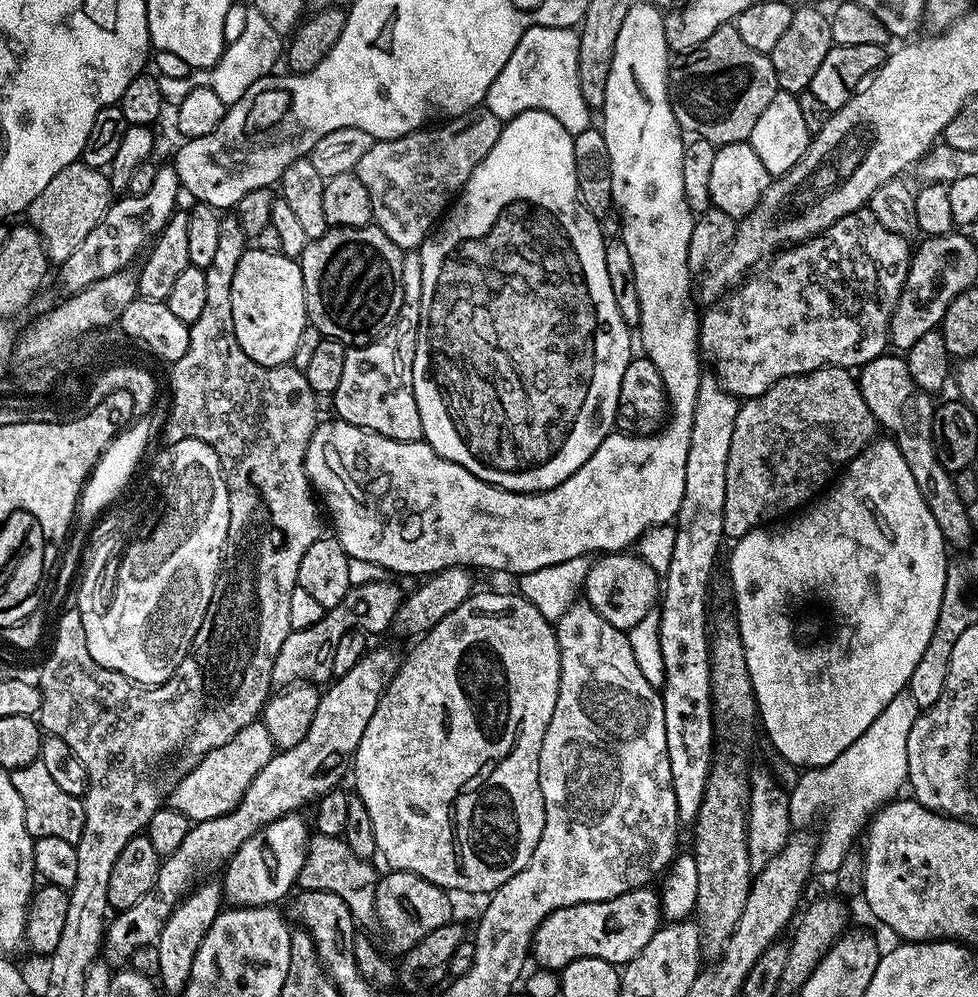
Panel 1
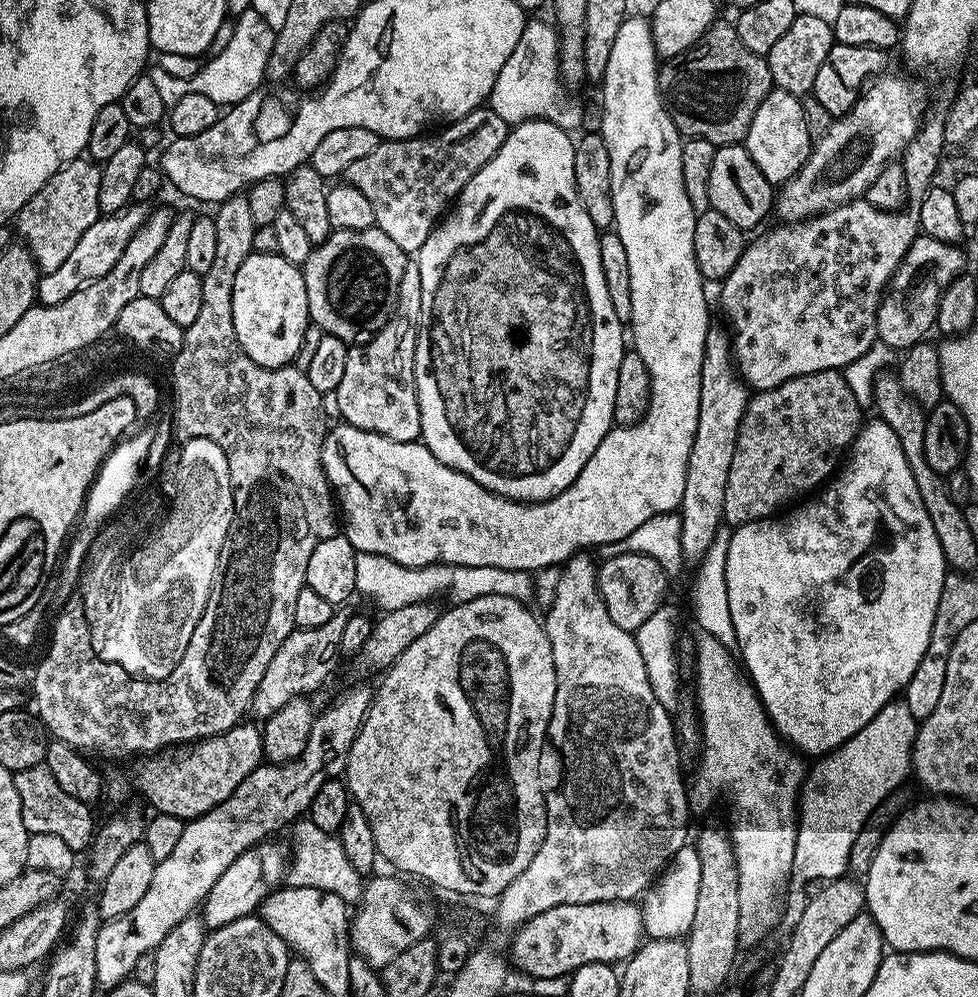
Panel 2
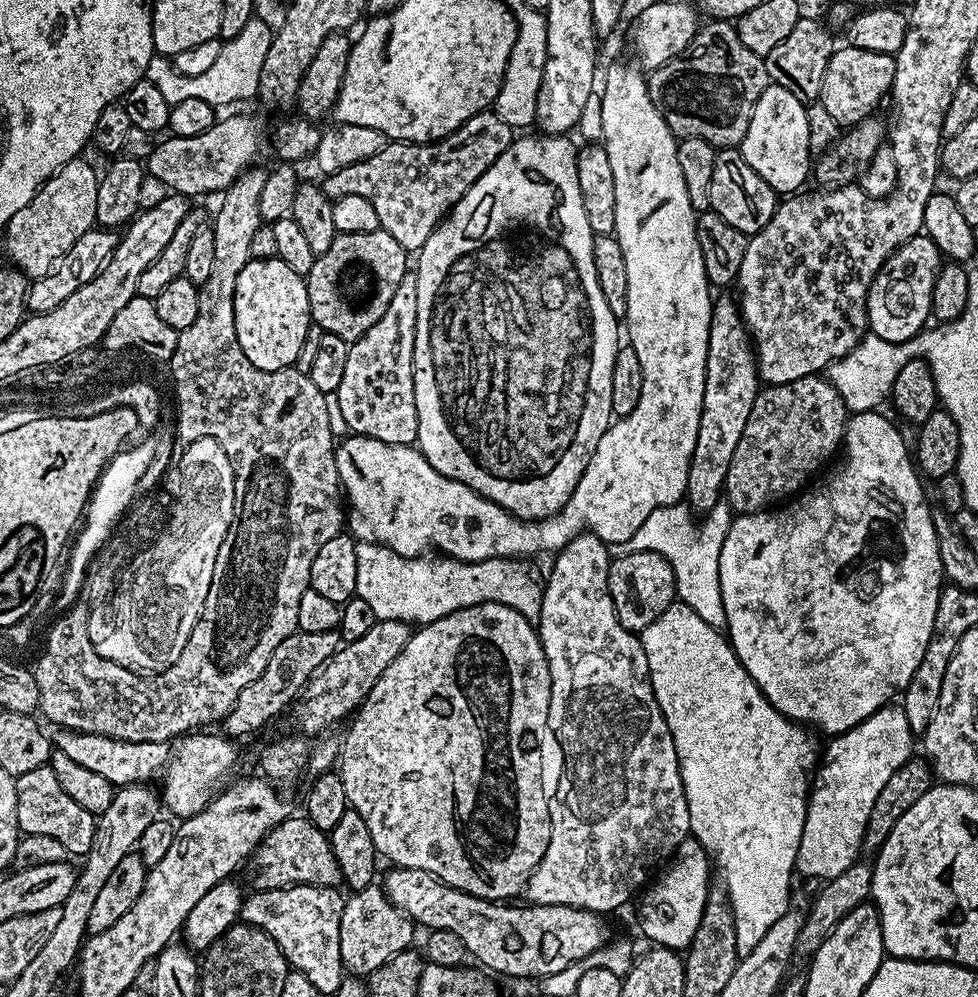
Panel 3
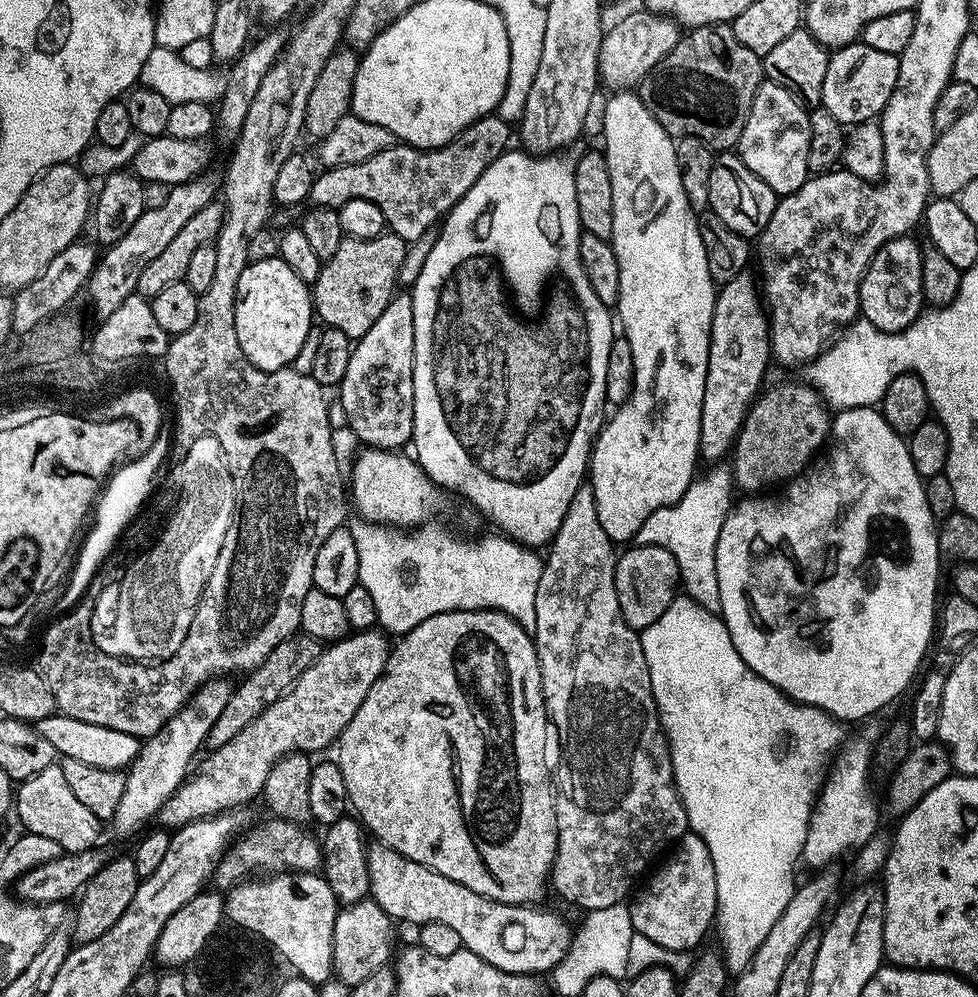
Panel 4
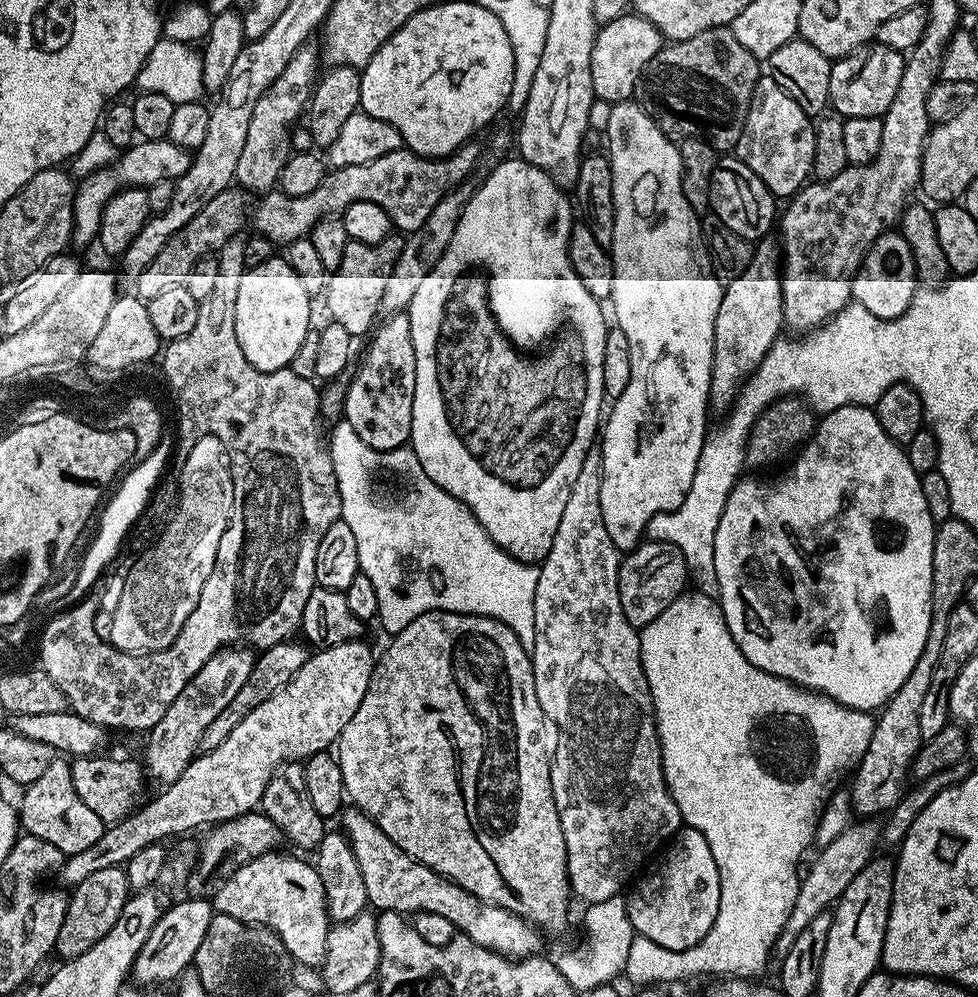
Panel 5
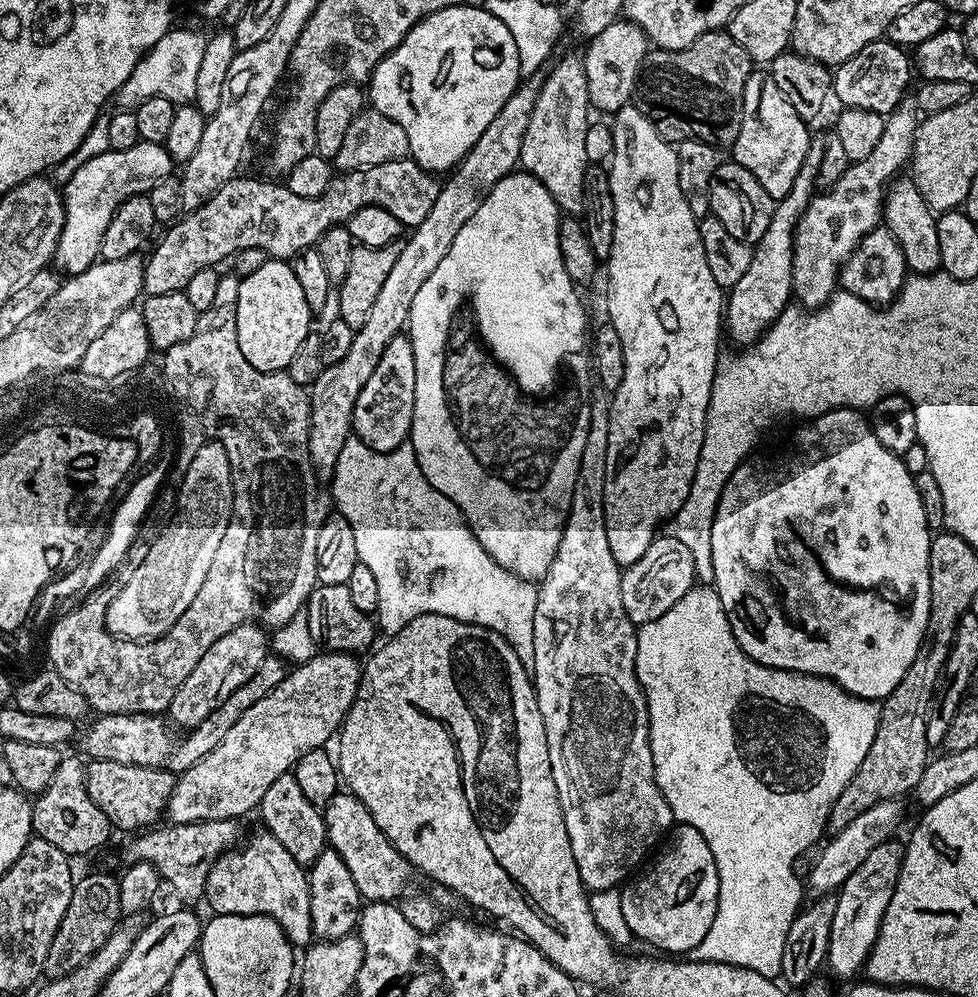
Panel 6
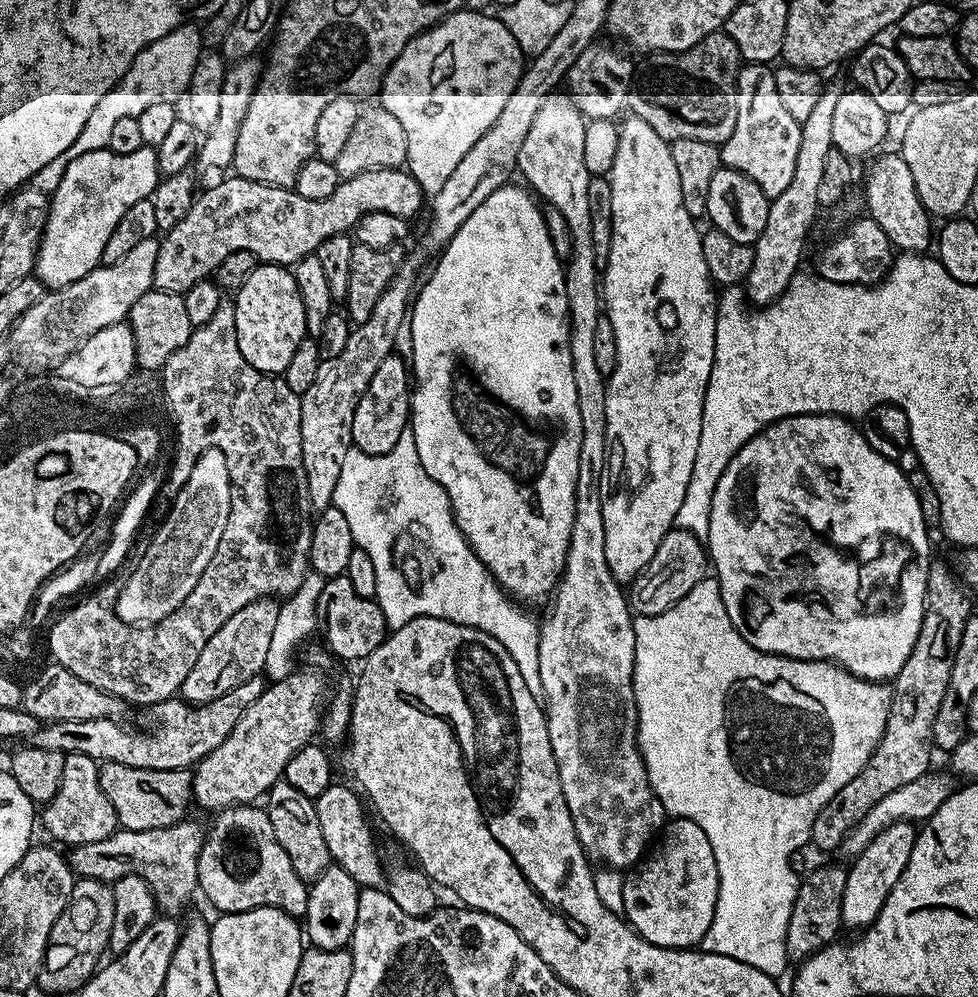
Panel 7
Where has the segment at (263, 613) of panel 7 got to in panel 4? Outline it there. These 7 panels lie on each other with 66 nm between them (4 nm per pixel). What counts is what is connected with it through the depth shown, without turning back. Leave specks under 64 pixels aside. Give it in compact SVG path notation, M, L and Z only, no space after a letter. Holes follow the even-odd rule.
M217 678L202 685L189 698L184 708L178 710L178 714L174 714L174 718L170 718L170 722L166 722L166 726L162 730L158 730L153 736L147 737L141 743L140 753L132 761L124 777L122 798L118 798L118 806L112 811L110 827L118 835L133 835L132 837L135 837L141 831L139 828L151 816L152 819L159 817L160 807L188 779L190 769L197 759L196 751L200 747L202 749L205 747L218 714L222 714L222 710L226 710L226 706L232 697L233 685L231 683L227 684L226 681L227 679ZM192 759L194 759L193 764Z

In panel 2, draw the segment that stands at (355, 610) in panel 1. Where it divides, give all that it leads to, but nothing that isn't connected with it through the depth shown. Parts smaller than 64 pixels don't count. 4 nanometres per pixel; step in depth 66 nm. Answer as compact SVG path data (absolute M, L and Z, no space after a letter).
M344 610L333 611L330 622L326 626L314 626L313 628L296 628L278 646L278 654L270 658L270 666L266 666L266 674L262 674L262 682L258 684L258 690L254 690L252 699L251 715L257 721L268 720L286 702L297 698L308 698L316 692L332 676L336 668L336 658L340 651L339 643L342 641L342 630L345 629L349 613Z

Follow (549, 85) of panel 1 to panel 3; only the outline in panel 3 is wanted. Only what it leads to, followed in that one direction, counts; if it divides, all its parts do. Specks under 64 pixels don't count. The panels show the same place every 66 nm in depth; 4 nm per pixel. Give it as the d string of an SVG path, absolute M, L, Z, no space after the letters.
M523 2L517 3L514 11L516 41L514 50L510 50L510 62L506 62L504 81L500 92L496 95L494 111L498 114L498 118L502 118L502 122L506 122L506 126L510 126L513 130L528 130L536 123L538 92L542 86L546 66L548 18L541 9L531 8Z

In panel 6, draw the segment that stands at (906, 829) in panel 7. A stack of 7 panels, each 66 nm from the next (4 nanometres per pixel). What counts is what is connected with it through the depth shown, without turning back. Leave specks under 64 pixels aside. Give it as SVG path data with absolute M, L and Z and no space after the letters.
M893 838L882 842L882 846L874 846L862 866L858 866L858 870L854 870L854 874L850 874L850 878L846 878L844 885L835 893L834 926L830 926L826 968L844 980L851 981L851 976L867 965L868 956L880 933L886 906L890 906L890 898L894 898L905 850L905 845L898 841Z

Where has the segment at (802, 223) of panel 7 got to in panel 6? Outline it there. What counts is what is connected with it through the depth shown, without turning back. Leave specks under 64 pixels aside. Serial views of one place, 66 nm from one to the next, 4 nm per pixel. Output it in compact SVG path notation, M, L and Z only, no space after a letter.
M818 138L809 139L806 158L802 158L802 170L798 170L798 178L794 178L794 186L790 186L790 194L786 194L781 200L775 201L776 209L770 218L770 226L766 226L766 234L758 238L758 242L752 245L752 257L746 274L742 274L741 280L734 282L734 286L726 296L726 336L733 340L736 346L747 346L755 344L761 334L781 316L785 308L789 307L793 299L792 279L794 278L794 234L802 214L813 196L817 195L818 165L822 162L822 150L824 140Z

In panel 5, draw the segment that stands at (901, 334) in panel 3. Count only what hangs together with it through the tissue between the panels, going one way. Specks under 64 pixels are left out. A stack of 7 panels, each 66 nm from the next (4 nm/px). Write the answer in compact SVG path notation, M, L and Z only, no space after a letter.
M896 230L883 232L872 243L860 264L860 268L854 274L852 300L866 306L866 310L870 310L870 314L874 314L874 318L893 320L906 314L906 310L912 299L916 297L917 291L914 254L910 250L906 238L902 238L899 231Z

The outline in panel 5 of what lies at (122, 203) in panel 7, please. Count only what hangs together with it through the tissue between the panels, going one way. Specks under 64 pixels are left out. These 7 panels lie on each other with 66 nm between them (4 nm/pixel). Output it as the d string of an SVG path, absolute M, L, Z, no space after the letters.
M145 140L133 143L131 148L125 148L113 159L107 168L99 168L79 181L74 202L74 224L72 225L72 240L75 243L88 244L100 235L100 211L111 197L121 188L139 188L163 180L176 181L186 174L192 165L193 153L189 149L178 146L173 140Z

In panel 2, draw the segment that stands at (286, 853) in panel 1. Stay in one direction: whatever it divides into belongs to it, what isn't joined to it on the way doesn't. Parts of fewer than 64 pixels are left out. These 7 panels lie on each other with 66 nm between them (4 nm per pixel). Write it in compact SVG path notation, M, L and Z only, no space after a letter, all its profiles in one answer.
M267 844L263 845L264 856L260 853L259 847L246 850L238 858L234 858L226 874L222 874L218 882L214 882L210 894L202 901L202 919L205 929L221 928L238 918L253 915L265 896L281 887L286 876L286 852L276 844Z

